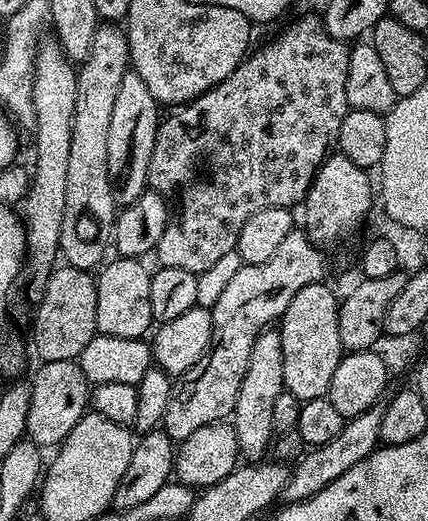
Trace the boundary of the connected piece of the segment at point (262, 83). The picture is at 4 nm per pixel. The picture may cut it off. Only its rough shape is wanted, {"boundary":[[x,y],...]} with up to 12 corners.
{"boundary":[[321,16],[159,124],[159,266],[305,202],[348,108]]}

